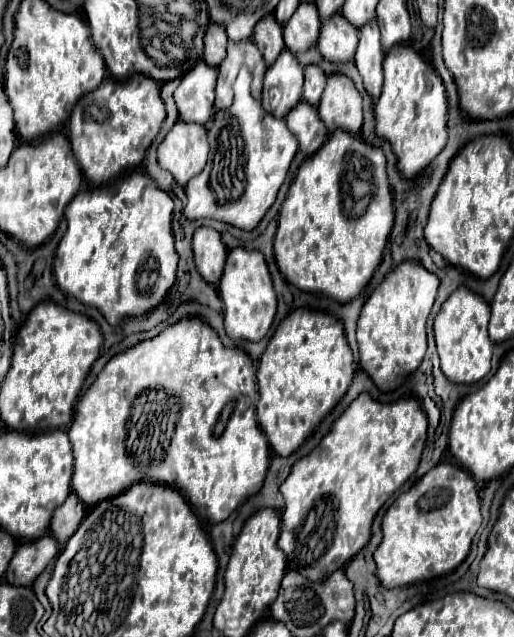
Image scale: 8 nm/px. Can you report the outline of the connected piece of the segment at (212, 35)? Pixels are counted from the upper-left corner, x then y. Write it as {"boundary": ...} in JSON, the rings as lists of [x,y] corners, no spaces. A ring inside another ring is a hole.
{"boundary":[[[211,24],[205,32],[205,52],[203,52],[203,62],[207,66],[217,68],[221,64],[221,60],[225,58],[225,50],[227,50],[227,36],[225,36],[225,28],[221,28],[219,24]]]}

